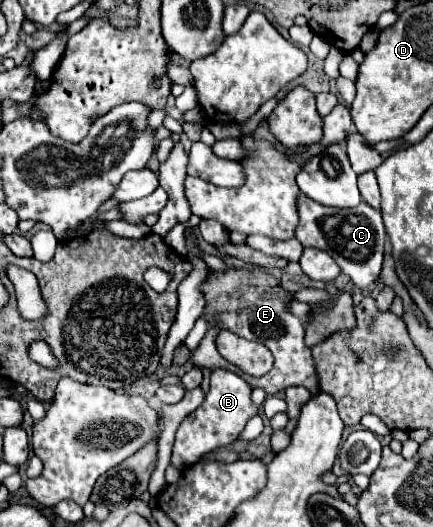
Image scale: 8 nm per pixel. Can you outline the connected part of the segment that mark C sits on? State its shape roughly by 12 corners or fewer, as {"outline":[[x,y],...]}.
{"outline":[[299,195],[295,237],[327,251],[361,289],[377,281],[385,227],[361,203]]}

